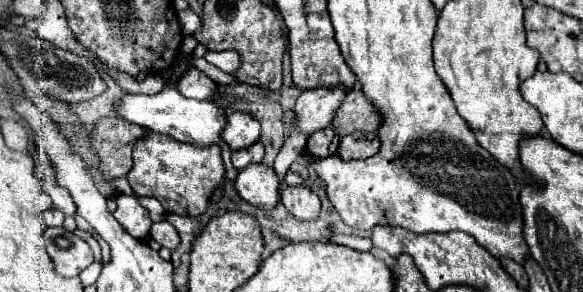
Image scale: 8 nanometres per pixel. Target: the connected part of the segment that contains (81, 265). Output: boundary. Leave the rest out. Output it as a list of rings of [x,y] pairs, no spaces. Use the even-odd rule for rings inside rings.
[[[47,228],[43,238],[55,272],[61,276],[79,276],[93,262],[91,248],[65,228]]]

